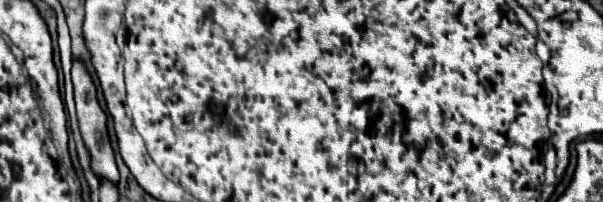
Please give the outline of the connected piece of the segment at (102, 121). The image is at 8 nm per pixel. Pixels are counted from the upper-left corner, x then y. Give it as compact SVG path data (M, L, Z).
M73 59L71 75L73 75L73 87L75 87L75 103L77 103L79 127L81 127L83 141L85 141L89 153L91 153L93 171L95 171L99 177L117 183L117 181L119 181L119 171L117 171L117 165L115 165L115 155L113 155L113 147L111 147L111 139L109 139L109 131L107 131L107 115L105 115L105 111L99 107L93 79L91 79L91 75L89 75L89 71L87 71L87 67L85 67L85 63L83 63L81 59Z

